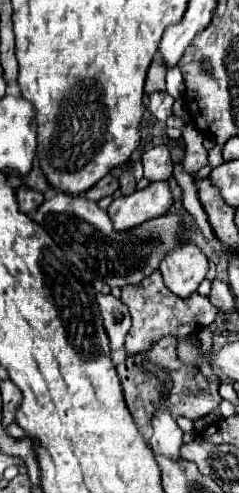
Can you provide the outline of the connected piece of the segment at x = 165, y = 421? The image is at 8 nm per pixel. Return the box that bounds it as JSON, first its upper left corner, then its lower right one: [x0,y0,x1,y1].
[149,408,183,460]

